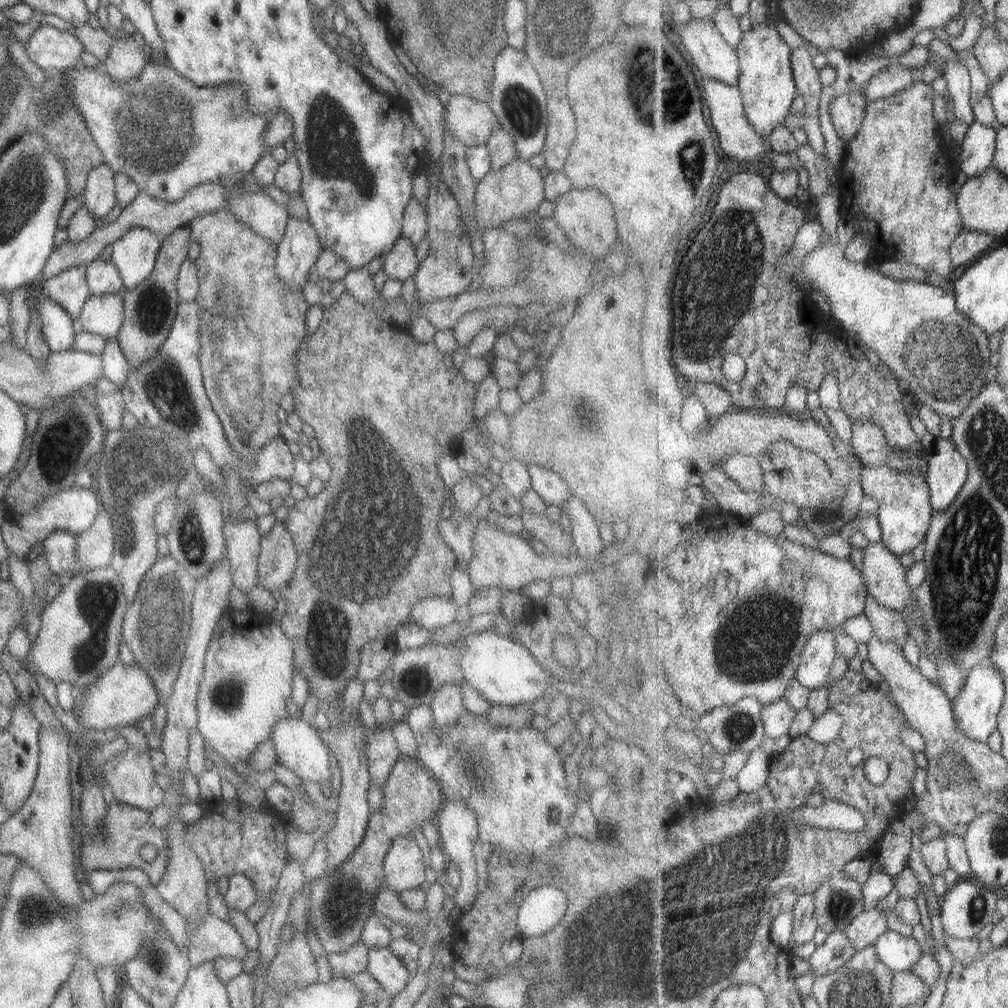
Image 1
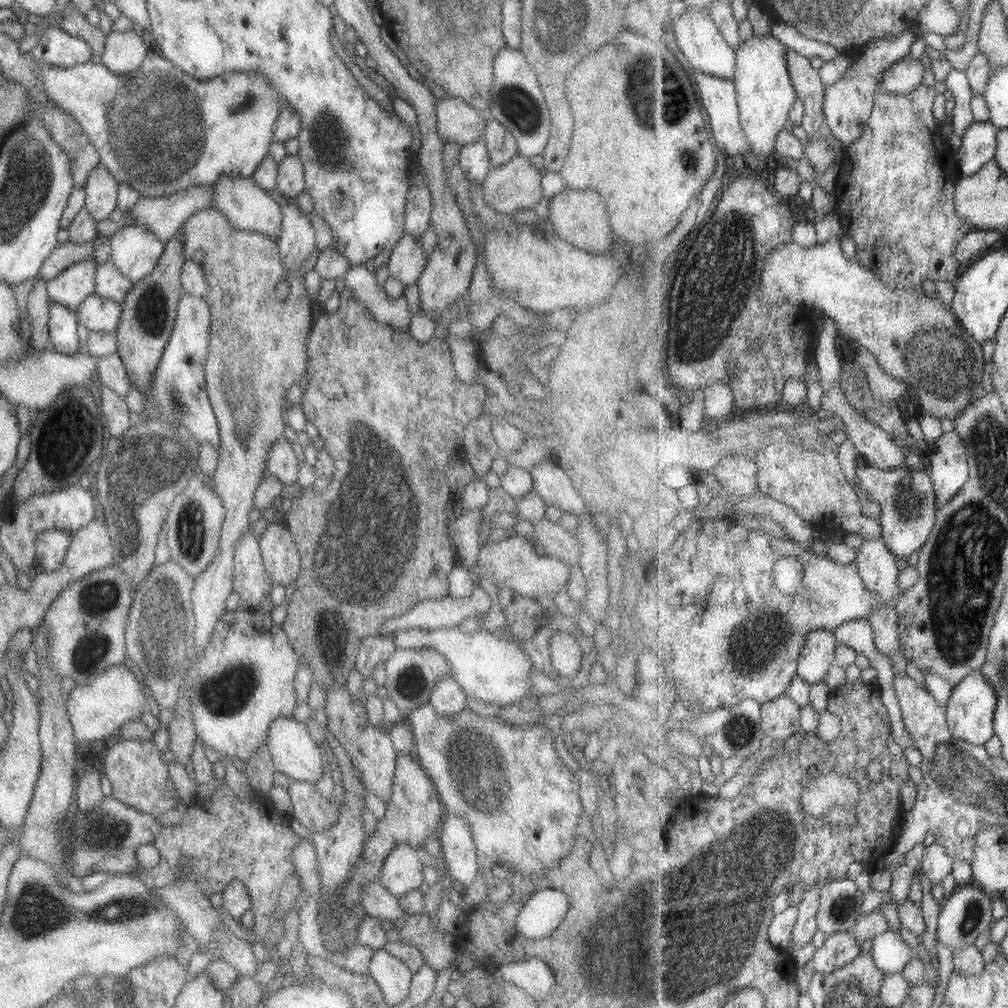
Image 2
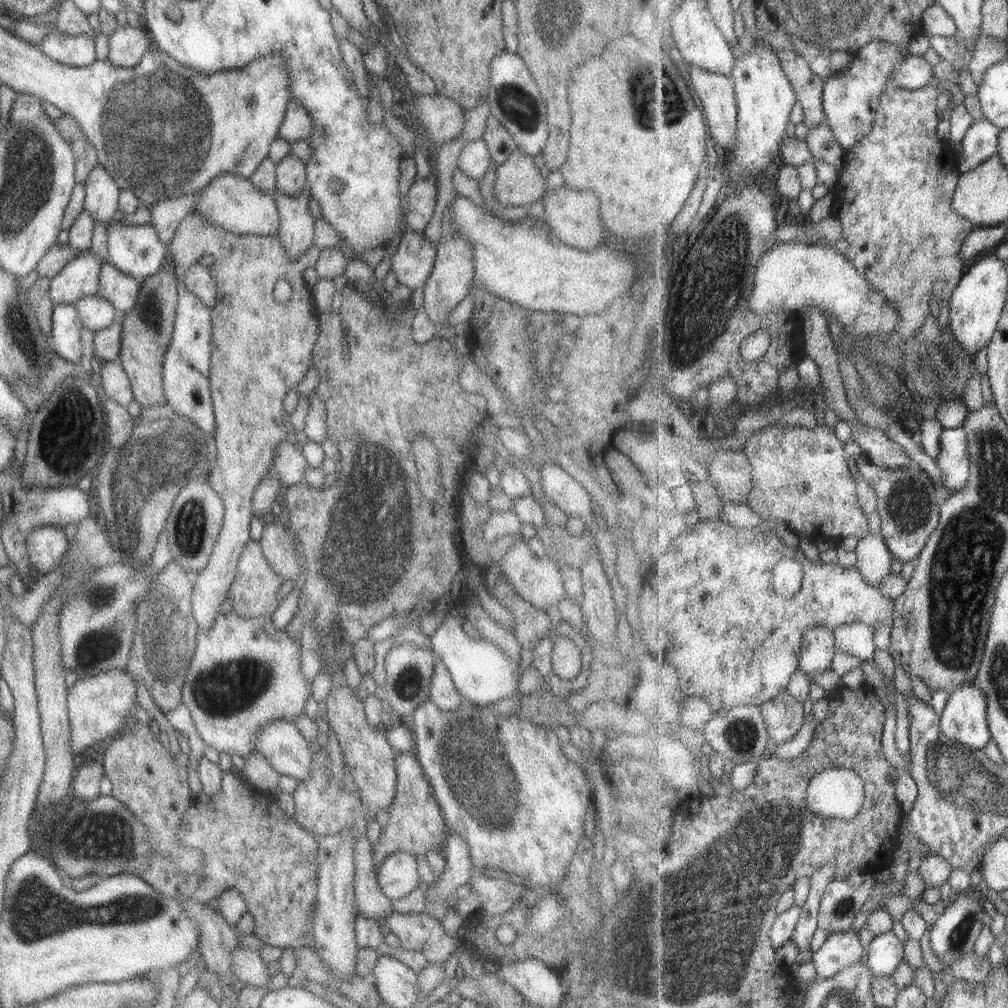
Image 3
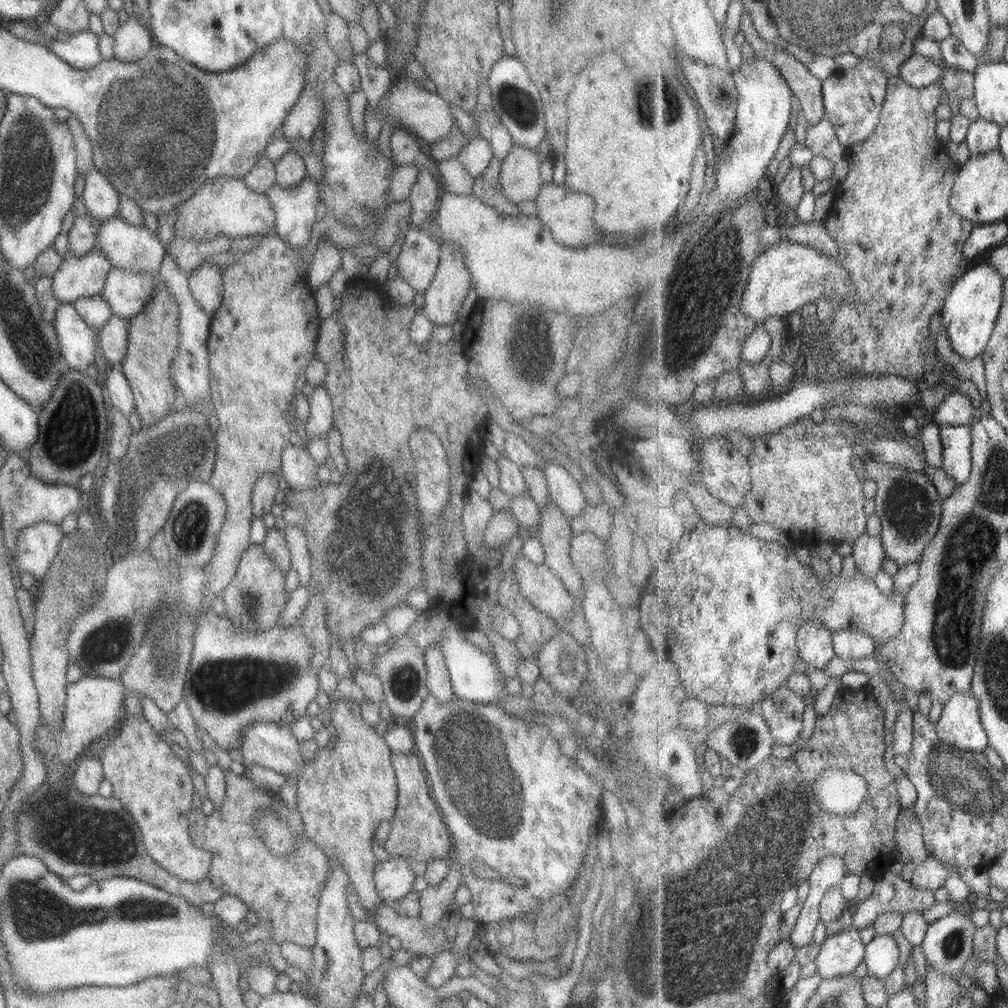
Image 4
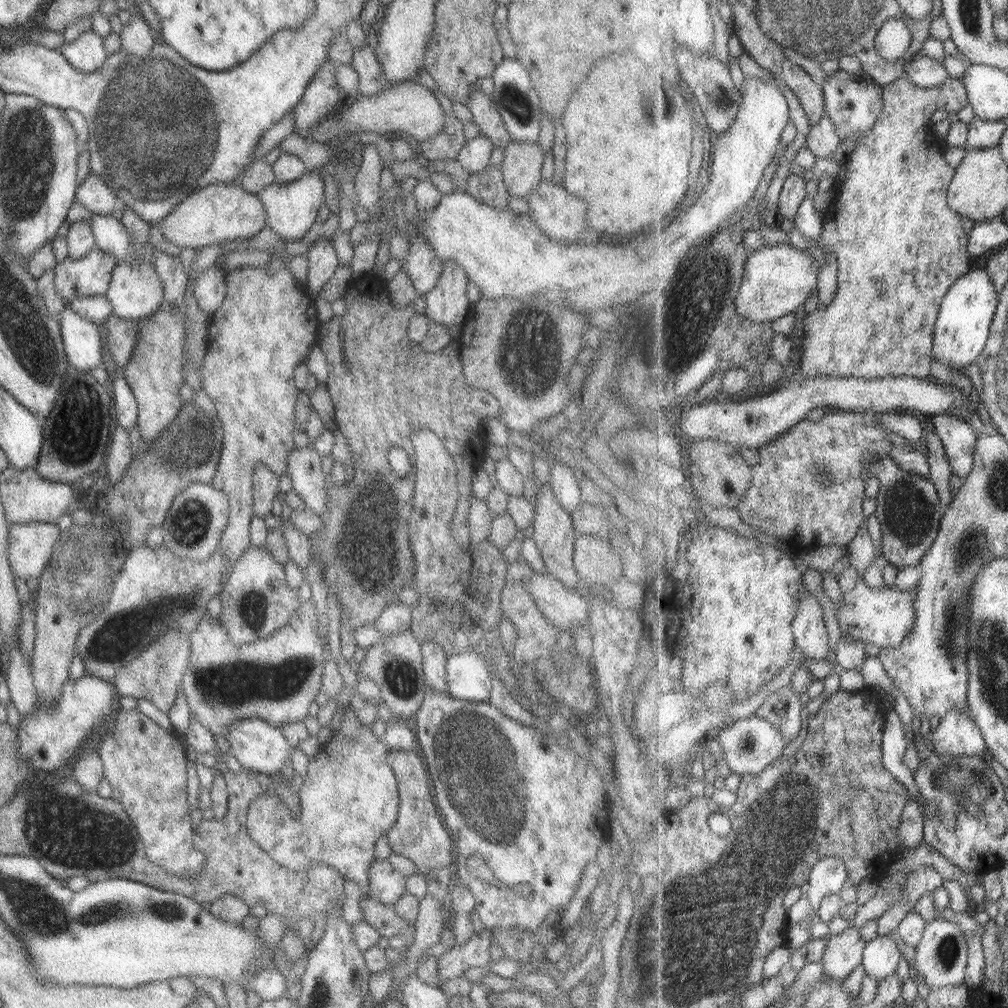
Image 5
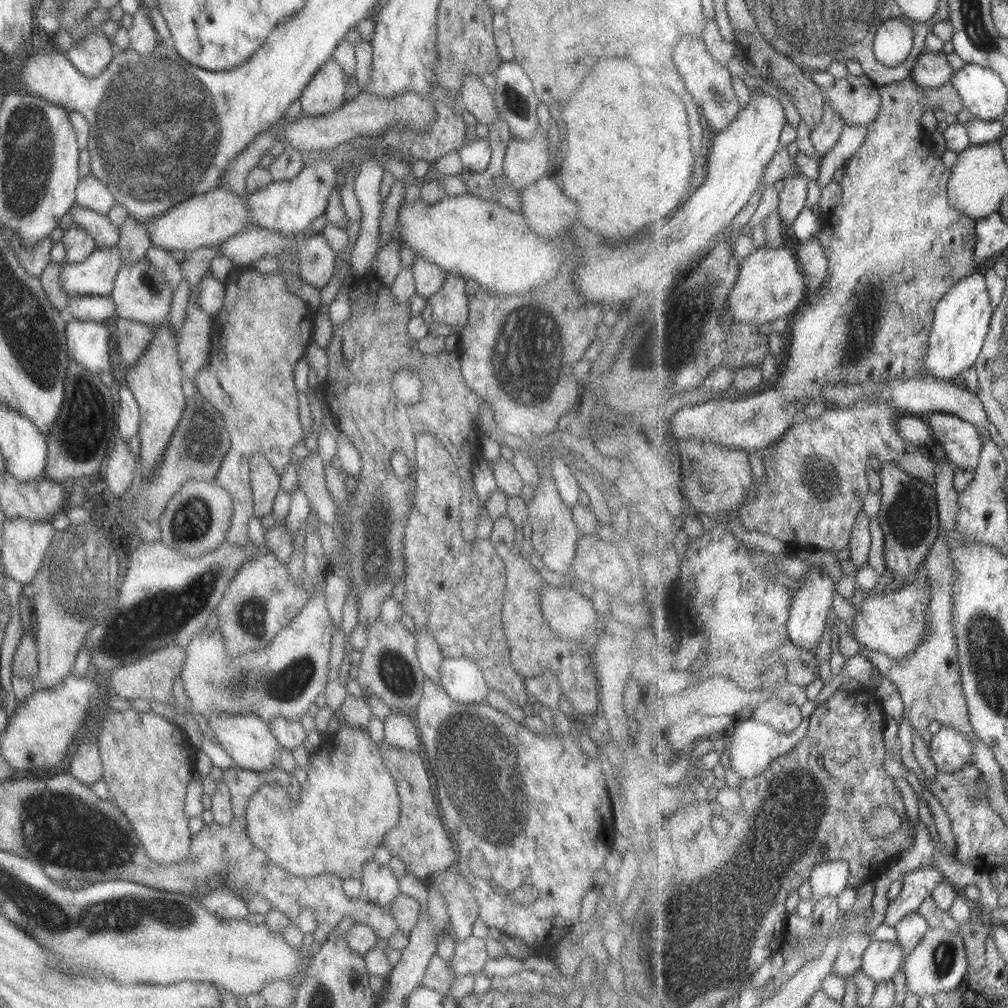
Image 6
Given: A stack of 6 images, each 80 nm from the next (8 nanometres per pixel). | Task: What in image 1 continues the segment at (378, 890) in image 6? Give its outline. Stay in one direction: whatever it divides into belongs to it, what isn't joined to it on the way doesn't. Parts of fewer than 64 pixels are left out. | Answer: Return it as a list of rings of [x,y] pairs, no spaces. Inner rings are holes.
[[[397,837],[391,841],[382,863],[382,884],[394,893],[417,889],[424,883],[425,862],[414,840]]]

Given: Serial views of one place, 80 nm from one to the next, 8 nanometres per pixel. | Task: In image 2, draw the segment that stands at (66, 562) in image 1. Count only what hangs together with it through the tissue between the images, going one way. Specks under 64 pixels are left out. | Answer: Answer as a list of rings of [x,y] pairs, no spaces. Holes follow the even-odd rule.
[[[50,530],[37,535],[33,545],[35,569],[47,572],[55,570],[63,560],[69,541],[69,532],[62,530]]]

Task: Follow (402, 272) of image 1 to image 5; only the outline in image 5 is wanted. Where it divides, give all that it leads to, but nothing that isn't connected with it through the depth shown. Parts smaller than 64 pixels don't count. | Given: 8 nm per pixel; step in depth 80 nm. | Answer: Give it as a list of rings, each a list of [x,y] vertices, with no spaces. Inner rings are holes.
[[[416,233],[411,234],[408,241],[410,243],[401,269],[407,273],[418,295],[427,294],[439,278],[442,262],[434,258],[430,248]]]

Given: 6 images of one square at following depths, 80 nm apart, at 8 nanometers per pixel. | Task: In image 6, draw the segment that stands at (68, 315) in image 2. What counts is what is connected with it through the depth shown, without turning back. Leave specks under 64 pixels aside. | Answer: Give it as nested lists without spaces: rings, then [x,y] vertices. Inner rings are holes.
[[[65,316],[67,356],[91,373],[111,372],[108,323],[77,321]]]

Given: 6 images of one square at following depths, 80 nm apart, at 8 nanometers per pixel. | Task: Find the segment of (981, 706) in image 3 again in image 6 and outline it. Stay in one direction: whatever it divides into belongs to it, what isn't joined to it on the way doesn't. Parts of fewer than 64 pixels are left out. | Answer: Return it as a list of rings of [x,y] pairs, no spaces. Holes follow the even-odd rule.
[[[943,725],[933,735],[929,752],[938,771],[957,772],[973,759],[974,742],[966,732]]]

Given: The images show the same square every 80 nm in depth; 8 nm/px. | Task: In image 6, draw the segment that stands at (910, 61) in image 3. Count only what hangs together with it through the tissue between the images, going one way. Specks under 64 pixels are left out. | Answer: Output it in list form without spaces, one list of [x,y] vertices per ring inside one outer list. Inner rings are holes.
[[[925,51],[915,63],[912,78],[925,88],[941,88],[954,75],[954,70],[947,60],[947,53],[934,53]]]

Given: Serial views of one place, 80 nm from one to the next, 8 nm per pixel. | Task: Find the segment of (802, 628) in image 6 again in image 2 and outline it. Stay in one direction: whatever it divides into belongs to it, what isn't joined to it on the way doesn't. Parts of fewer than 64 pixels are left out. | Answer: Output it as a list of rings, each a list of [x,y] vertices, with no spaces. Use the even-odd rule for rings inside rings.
[[[819,629],[807,635],[798,664],[798,675],[809,684],[823,682],[836,662],[839,643],[834,631]]]

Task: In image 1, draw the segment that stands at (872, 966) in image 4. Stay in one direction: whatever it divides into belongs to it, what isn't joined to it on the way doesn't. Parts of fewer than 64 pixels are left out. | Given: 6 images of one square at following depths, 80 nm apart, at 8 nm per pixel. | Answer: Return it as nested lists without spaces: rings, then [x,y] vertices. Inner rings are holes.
[[[893,930],[885,932],[874,946],[883,964],[895,973],[911,971],[925,954],[915,936],[905,938]]]

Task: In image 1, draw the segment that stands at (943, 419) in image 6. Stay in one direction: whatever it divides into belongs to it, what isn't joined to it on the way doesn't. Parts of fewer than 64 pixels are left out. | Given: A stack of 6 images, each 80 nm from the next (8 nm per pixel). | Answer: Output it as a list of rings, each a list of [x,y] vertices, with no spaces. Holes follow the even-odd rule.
[[[936,437],[934,453],[927,457],[925,476],[930,484],[934,512],[947,510],[958,499],[970,478],[970,466],[952,437]]]

